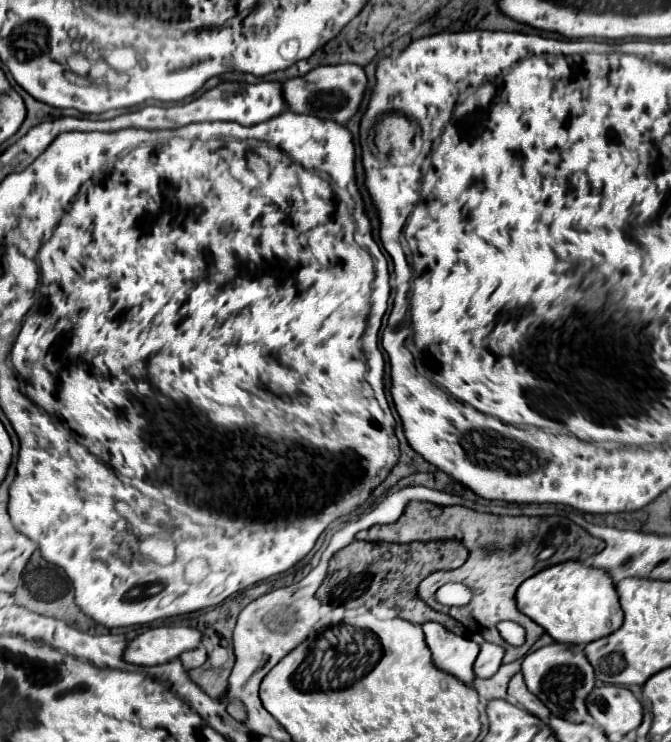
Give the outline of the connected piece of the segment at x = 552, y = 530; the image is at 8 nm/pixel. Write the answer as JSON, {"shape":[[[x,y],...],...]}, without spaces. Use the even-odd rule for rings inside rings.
{"shape":[[[410,501],[404,509],[404,515],[396,523],[390,525],[374,525],[366,531],[360,531],[356,539],[360,541],[390,541],[390,543],[410,543],[410,541],[430,541],[430,531],[434,531],[434,539],[458,539],[462,545],[470,551],[468,561],[454,569],[454,571],[440,571],[430,577],[426,577],[420,587],[418,595],[436,611],[448,613],[454,619],[462,621],[470,633],[480,633],[484,641],[502,645],[504,647],[504,663],[512,663],[516,659],[522,659],[528,649],[534,645],[534,641],[544,633],[540,625],[536,625],[532,619],[522,615],[516,607],[514,595],[518,585],[536,575],[536,571],[542,571],[550,565],[576,559],[584,561],[594,553],[600,553],[604,549],[604,543],[592,535],[588,535],[582,527],[574,525],[568,519],[562,517],[500,517],[500,515],[490,515],[490,513],[478,513],[466,507],[438,507],[432,503],[422,503],[422,501]],[[544,547],[554,547],[556,557],[540,561],[536,555]],[[458,581],[468,585],[474,591],[474,597],[468,605],[464,607],[446,607],[440,605],[434,597],[436,589],[444,583]],[[498,621],[514,621],[526,629],[526,643],[520,647],[512,647],[502,641],[496,623]]]}

